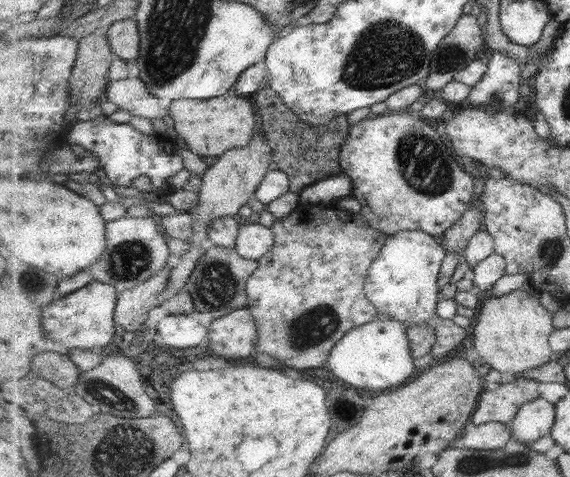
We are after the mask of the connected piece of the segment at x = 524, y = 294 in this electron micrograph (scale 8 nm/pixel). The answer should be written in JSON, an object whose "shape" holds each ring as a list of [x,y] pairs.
{"shape":[[[528,285],[500,297],[491,296],[481,304],[476,325],[470,328],[475,350],[504,377],[520,376],[528,369],[541,367],[552,360],[553,350],[549,343],[554,332],[552,316],[538,301],[537,292]]]}

